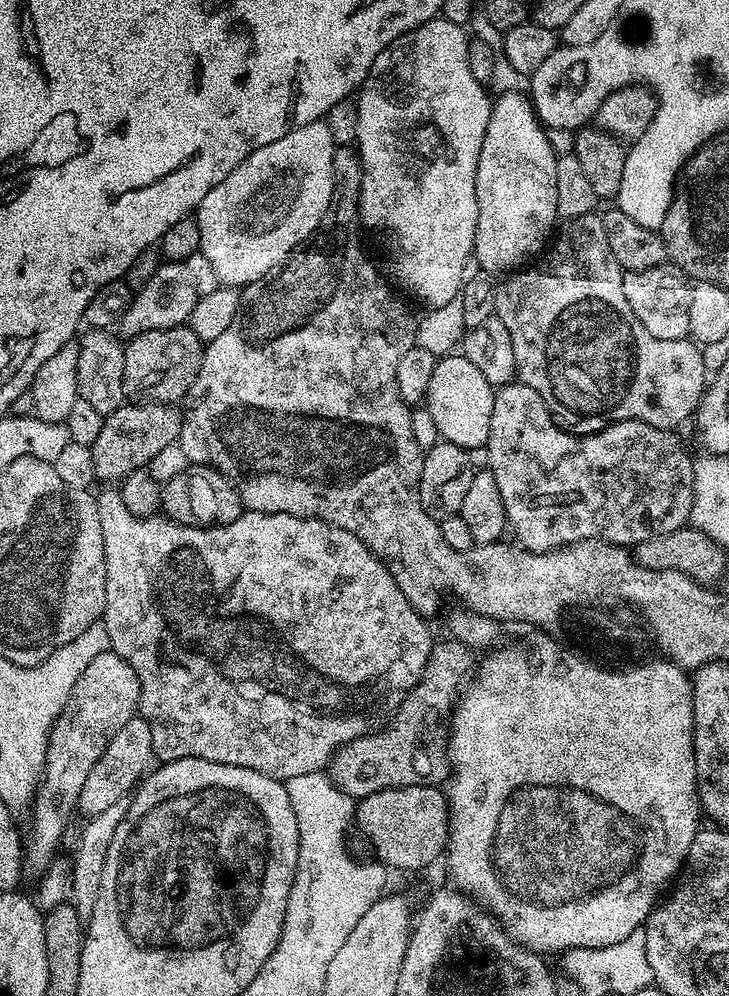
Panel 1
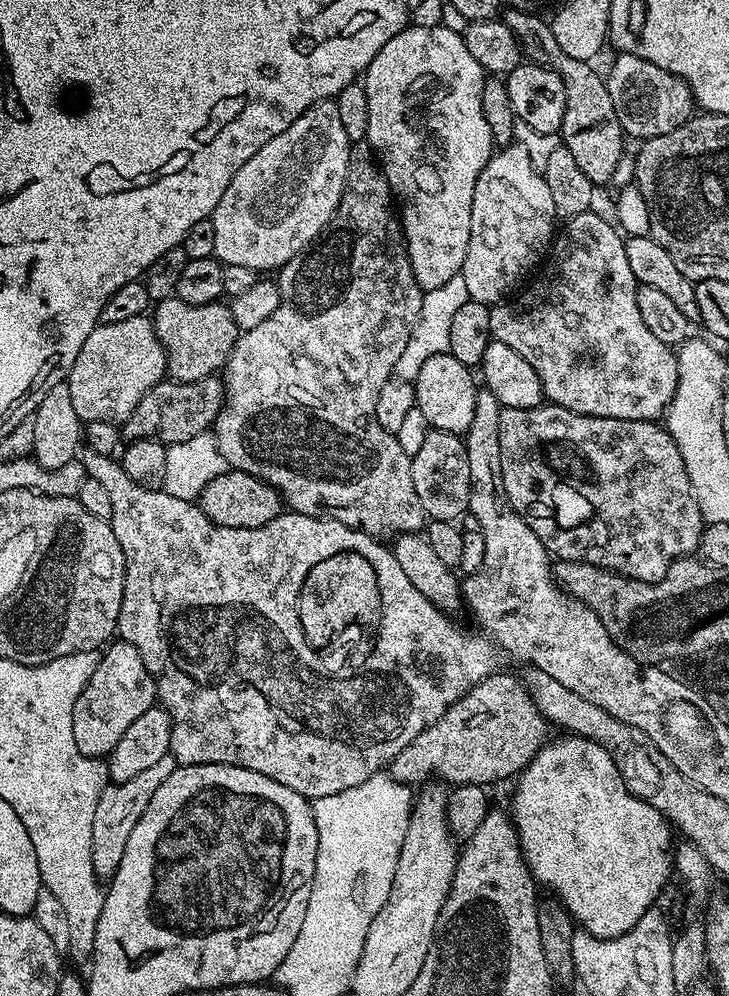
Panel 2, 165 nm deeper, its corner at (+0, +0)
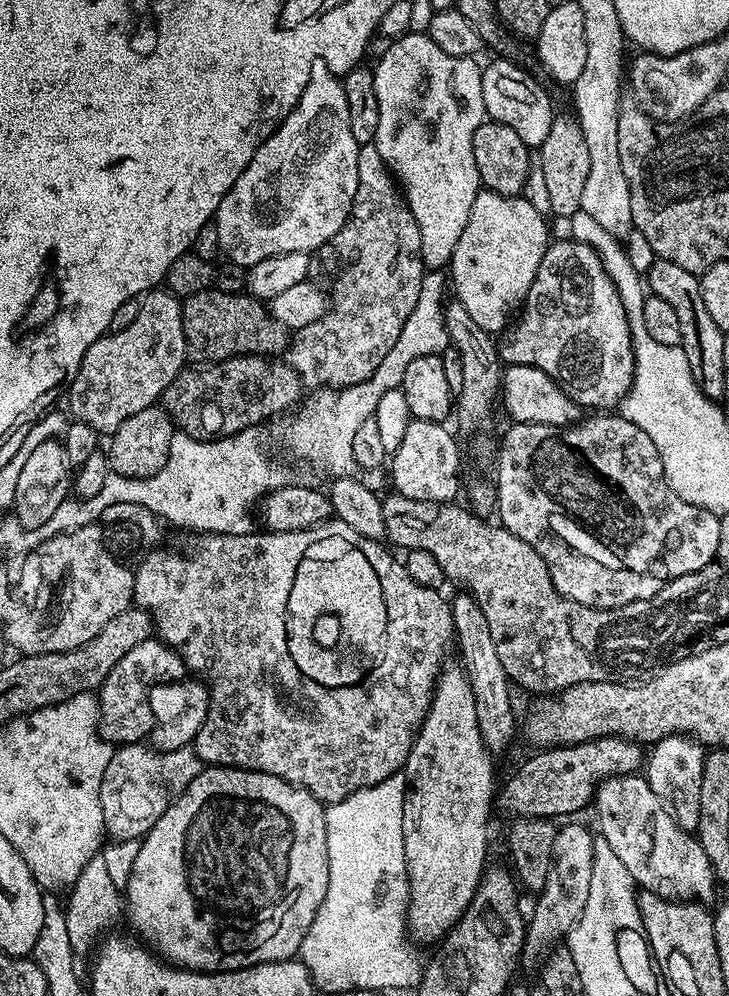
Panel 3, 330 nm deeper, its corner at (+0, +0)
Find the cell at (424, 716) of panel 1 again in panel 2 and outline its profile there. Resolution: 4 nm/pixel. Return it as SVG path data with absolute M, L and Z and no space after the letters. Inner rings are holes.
M497 670L475 684L458 702L451 704L446 714L442 714L442 718L422 730L422 734L418 734L418 738L414 738L414 742L410 742L406 750L402 750L402 754L395 756L390 765L390 775L393 780L409 786L420 786L433 778L439 778L448 786L489 786L488 784L494 783L495 780L504 780L512 775L515 777L523 772L549 739L548 728L550 729L549 721L544 719L544 715L525 690L523 679Z

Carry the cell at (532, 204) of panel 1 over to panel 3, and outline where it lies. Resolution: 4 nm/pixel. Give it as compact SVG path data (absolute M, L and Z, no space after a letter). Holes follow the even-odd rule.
M481 190L474 198L474 206L470 206L466 230L462 230L458 246L454 246L451 291L453 288L455 299L466 306L466 314L470 314L482 330L493 334L503 333L509 327L510 317L523 305L550 243L543 214L524 199L523 195L503 196Z

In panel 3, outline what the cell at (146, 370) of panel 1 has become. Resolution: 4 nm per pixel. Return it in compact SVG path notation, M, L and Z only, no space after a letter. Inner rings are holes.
M209 290L183 297L182 303L185 346L193 361L219 362L235 356L276 358L290 343L290 330L272 316L272 309L265 301L252 295Z

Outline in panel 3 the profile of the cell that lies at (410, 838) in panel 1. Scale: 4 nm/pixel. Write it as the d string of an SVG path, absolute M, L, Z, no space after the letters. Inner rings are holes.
M603 736L587 740L575 746L557 746L535 753L524 764L524 776L512 780L504 789L497 791L494 804L508 815L508 818L523 818L525 820L546 820L557 818L572 818L575 812L580 812L584 807L593 803L596 789L604 780L612 776L630 776L639 773L646 764L646 752L635 740L628 740L625 736Z

